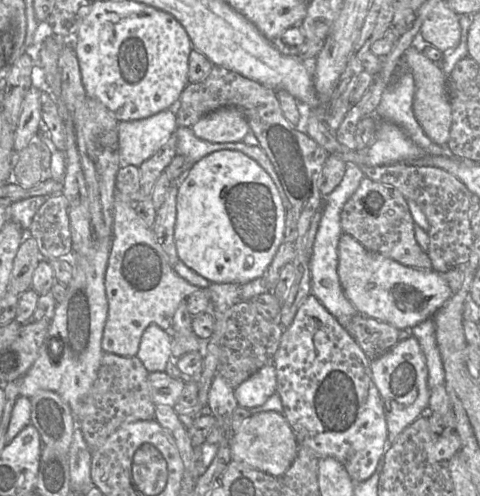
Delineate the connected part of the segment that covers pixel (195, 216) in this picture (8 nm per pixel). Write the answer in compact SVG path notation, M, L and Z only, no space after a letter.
M223 149L203 157L189 168L186 178L178 185L176 197L176 222L174 226L174 241L177 254L185 266L207 279L210 283L233 283L244 285L256 278L264 277L279 246L284 240L284 227L285 209L271 177L255 160L240 151Z

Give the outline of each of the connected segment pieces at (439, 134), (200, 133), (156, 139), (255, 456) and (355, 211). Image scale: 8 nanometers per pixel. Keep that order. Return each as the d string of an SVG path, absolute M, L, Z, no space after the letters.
M415 46L405 51L405 70L411 71L415 80L413 100L414 115L426 135L436 144L447 146L452 124L452 109L447 87L447 76L440 67Z
M223 107L203 116L191 129L198 138L212 143L242 142L250 131L244 113L236 107Z
M173 109L141 120L119 122L117 126L122 165L140 165L152 157L178 128Z
M274 411L252 414L231 440L231 459L272 476L283 475L297 456L298 442L284 415Z
M363 177L340 214L343 233L350 235L368 251L379 253L404 266L432 269L428 255L418 245L414 234L414 220L406 199L392 185Z

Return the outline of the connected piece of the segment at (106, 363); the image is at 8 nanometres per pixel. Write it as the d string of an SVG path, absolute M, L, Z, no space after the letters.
M104 353L97 379L79 403L77 426L82 430L90 450L97 449L122 425L137 421L153 420L155 404L148 384L149 372L137 357L122 357Z

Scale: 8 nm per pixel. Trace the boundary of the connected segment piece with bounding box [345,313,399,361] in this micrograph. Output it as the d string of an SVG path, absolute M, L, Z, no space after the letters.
M357 313L345 330L372 361L392 349L399 341L399 330L388 323Z

